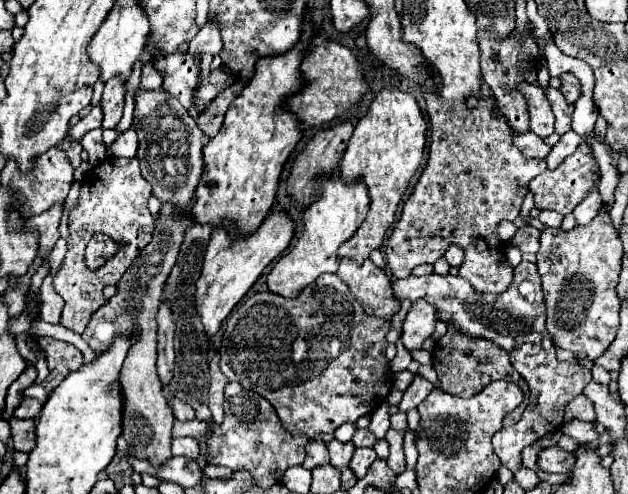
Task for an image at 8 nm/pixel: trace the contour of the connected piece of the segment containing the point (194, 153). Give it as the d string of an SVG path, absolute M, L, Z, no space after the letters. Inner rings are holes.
M161 88L159 90L139 90L135 120L139 134L139 150L137 158L141 162L143 178L153 186L153 194L165 202L173 204L179 214L183 214L195 194L195 188L203 176L203 134L195 124L195 118L179 104L173 102ZM139 114L141 128L139 128Z

